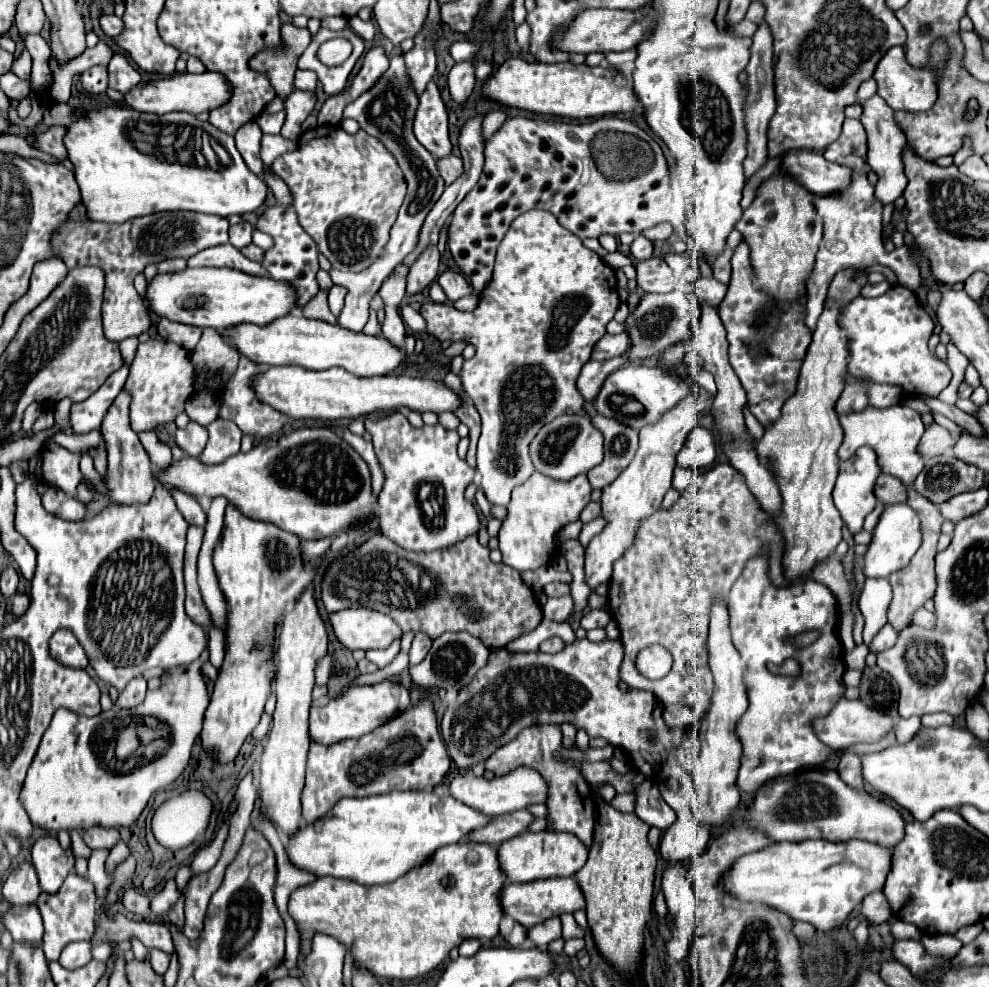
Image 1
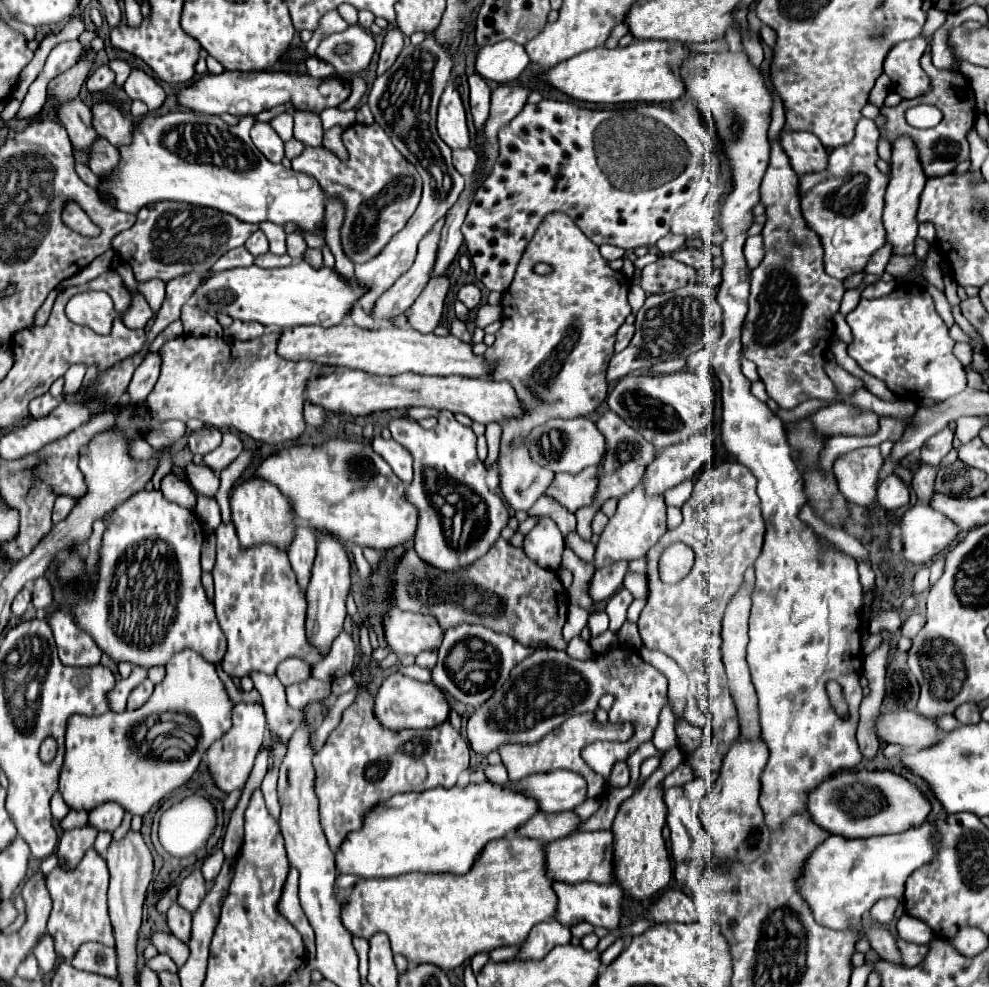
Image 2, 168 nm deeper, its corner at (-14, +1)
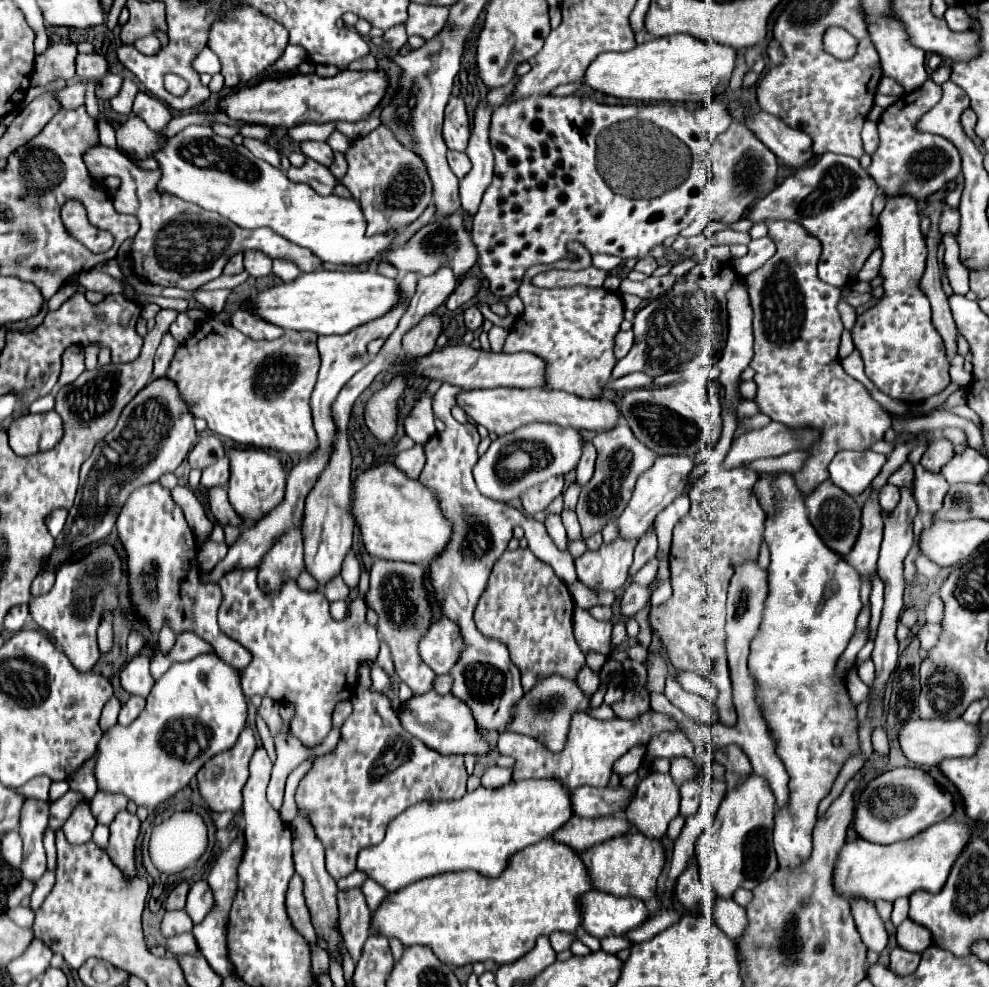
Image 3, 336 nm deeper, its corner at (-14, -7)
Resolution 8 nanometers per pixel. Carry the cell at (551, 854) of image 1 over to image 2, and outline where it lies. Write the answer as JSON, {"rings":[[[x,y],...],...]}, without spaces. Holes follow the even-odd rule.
{"rings":[[[578,830],[562,840],[546,844],[546,860],[548,860],[548,876],[560,882],[598,882],[612,884],[614,882],[614,834],[610,830],[602,832],[584,832]]]}

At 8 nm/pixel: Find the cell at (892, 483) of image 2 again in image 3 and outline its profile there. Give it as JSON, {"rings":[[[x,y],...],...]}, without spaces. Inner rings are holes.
{"rings":[[[886,484],[882,490],[880,490],[880,504],[886,512],[892,512],[898,504],[898,496],[900,496],[900,490],[892,484]]]}

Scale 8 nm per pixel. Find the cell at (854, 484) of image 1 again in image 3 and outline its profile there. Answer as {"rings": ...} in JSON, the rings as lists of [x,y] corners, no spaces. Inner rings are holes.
{"rings":[[[838,452],[828,464],[830,480],[850,496],[862,494],[886,462],[884,454],[876,452]]]}

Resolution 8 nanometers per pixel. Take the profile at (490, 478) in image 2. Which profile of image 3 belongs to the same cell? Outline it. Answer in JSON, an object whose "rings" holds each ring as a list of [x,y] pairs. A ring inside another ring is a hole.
{"rings":[[[530,424],[510,434],[500,436],[490,444],[484,456],[474,466],[474,480],[480,492],[492,500],[512,502],[536,484],[550,476],[564,476],[578,466],[586,440],[574,428],[558,428],[558,424]]]}

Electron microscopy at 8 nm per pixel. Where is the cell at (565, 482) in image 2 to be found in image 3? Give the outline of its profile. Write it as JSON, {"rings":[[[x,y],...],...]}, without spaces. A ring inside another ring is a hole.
{"rings":[[[586,442],[584,446],[584,454],[582,454],[582,460],[576,468],[576,484],[582,488],[594,474],[594,460],[596,460],[596,450],[590,442]]]}

